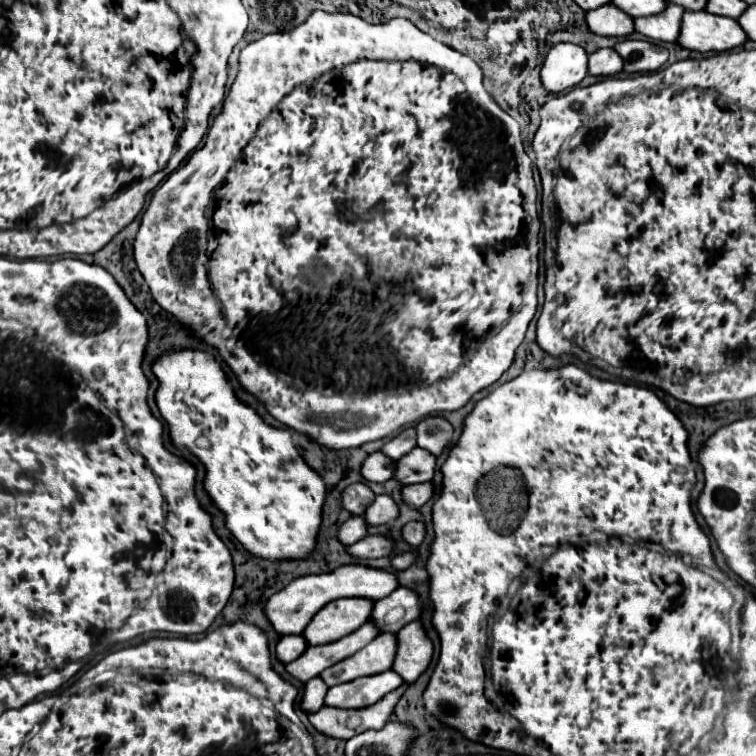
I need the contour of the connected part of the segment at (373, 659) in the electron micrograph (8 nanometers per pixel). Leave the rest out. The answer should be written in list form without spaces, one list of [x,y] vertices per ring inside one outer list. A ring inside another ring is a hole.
[[[378,635],[360,649],[352,659],[344,659],[344,663],[336,663],[336,667],[328,667],[328,671],[320,673],[320,679],[328,685],[340,685],[354,681],[358,677],[378,675],[392,667],[392,655],[396,651],[396,635]]]

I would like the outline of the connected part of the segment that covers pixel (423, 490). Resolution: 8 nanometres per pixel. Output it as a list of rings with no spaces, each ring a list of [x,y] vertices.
[[[416,483],[416,485],[408,485],[402,487],[402,501],[406,505],[412,505],[416,509],[420,509],[432,495],[432,483]]]

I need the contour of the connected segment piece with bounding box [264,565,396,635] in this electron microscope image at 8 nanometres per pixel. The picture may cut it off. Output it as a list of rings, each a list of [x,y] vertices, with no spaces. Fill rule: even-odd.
[[[342,565],[332,573],[320,573],[320,575],[306,575],[290,581],[282,591],[274,593],[266,605],[264,613],[268,621],[272,623],[274,631],[278,635],[302,635],[310,619],[330,601],[342,599],[342,597],[364,597],[364,599],[382,599],[384,595],[392,593],[396,589],[396,577],[394,573],[370,569],[362,565]]]

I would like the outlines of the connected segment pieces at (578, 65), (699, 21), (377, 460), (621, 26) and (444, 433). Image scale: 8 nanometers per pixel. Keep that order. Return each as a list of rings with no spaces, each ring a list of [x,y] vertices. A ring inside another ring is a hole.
[[[558,43],[554,45],[540,69],[542,87],[550,93],[562,93],[576,87],[586,77],[588,55],[580,45]]]
[[[684,11],[680,35],[676,43],[688,51],[730,51],[742,45],[748,37],[742,27],[728,17],[718,17],[706,11]]]
[[[376,451],[366,457],[360,473],[362,473],[364,481],[368,481],[368,483],[384,483],[384,481],[392,479],[392,467],[394,467],[394,461],[390,461],[386,455]]]
[[[606,3],[594,11],[586,11],[584,15],[588,31],[600,37],[628,37],[632,33],[632,19],[622,11],[616,11]]]
[[[440,415],[426,417],[416,425],[416,445],[432,453],[434,457],[438,457],[444,451],[450,439],[452,439],[452,425]]]

